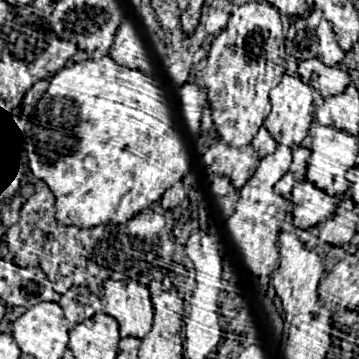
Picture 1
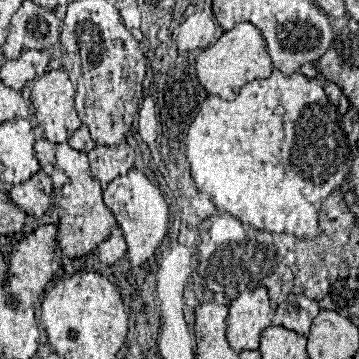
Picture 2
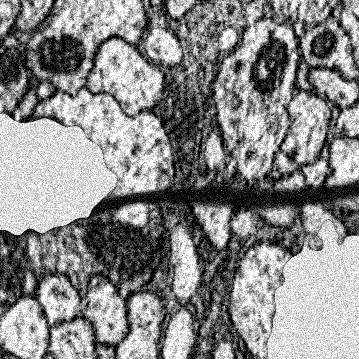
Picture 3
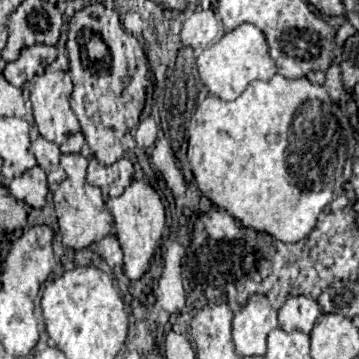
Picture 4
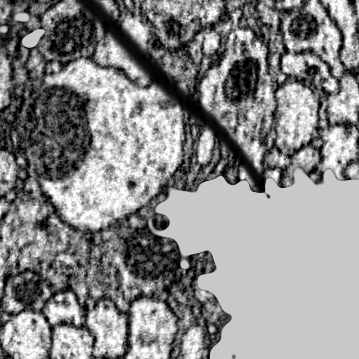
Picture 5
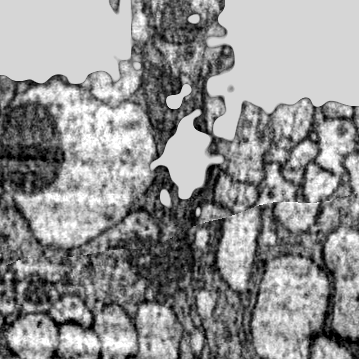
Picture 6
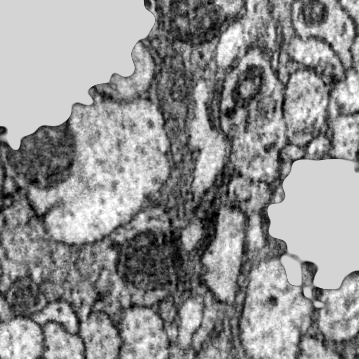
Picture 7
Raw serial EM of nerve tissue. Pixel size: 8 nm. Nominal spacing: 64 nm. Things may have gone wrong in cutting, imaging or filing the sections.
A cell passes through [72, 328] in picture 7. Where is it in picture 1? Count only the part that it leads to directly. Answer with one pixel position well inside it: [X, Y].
[79, 304]

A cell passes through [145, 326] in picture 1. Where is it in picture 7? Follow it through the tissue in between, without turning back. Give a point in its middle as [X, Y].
[103, 341]

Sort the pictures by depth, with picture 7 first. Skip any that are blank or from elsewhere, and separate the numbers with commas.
7, 6, 5, 4, 3, 2, 1

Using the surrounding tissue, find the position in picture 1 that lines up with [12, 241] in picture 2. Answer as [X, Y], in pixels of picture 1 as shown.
[325, 252]

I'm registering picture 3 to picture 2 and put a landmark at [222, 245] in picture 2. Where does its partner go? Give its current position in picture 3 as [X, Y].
[134, 231]

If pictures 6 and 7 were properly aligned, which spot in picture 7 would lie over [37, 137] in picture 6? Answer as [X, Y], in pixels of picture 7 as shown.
[51, 133]

